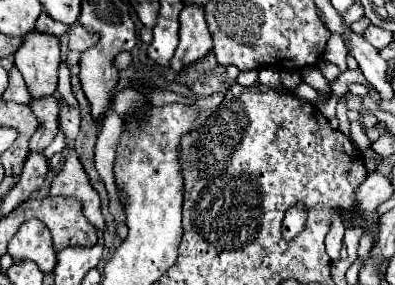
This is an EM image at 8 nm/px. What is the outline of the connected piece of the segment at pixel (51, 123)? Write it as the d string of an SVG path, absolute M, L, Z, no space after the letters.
M45 96L45 98L33 98L29 102L29 108L39 120L39 128L35 136L31 138L31 150L43 152L59 132L59 102L55 96Z

